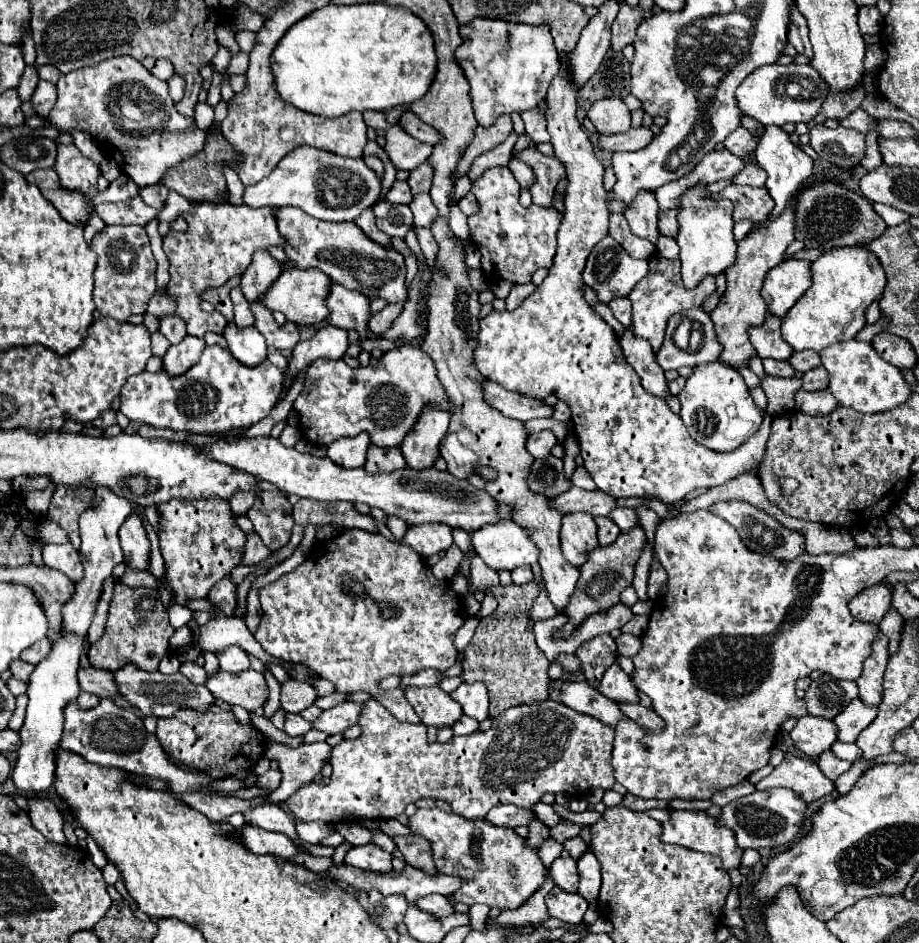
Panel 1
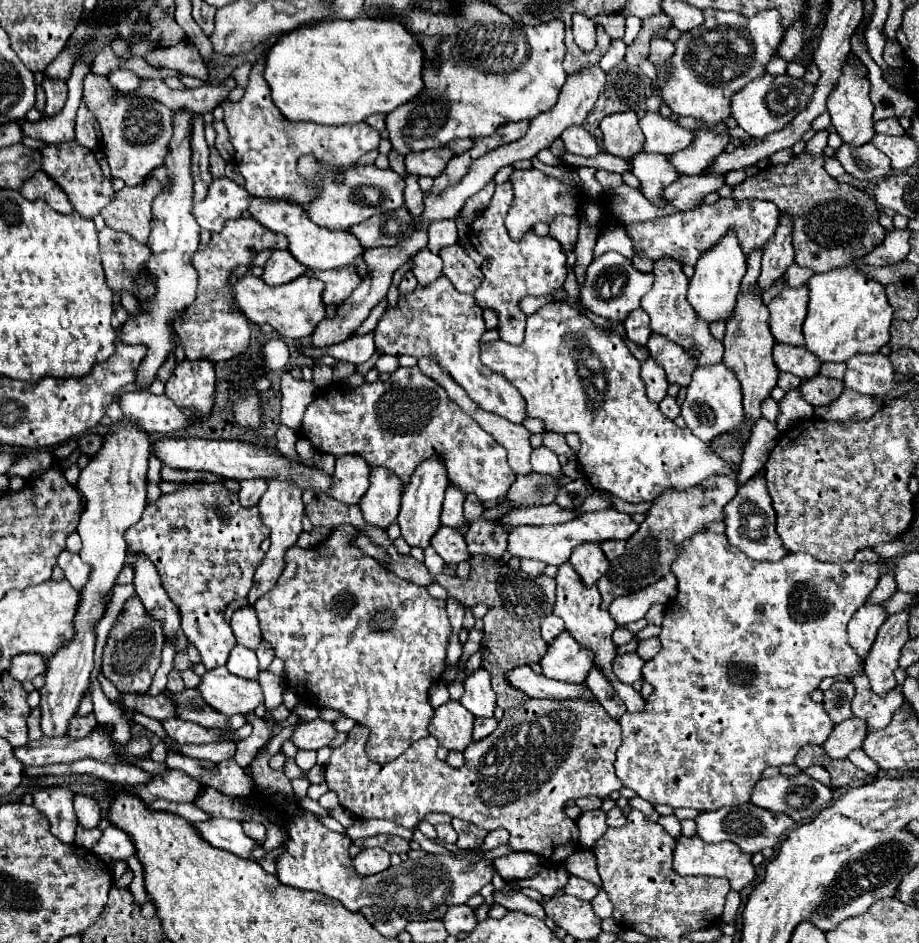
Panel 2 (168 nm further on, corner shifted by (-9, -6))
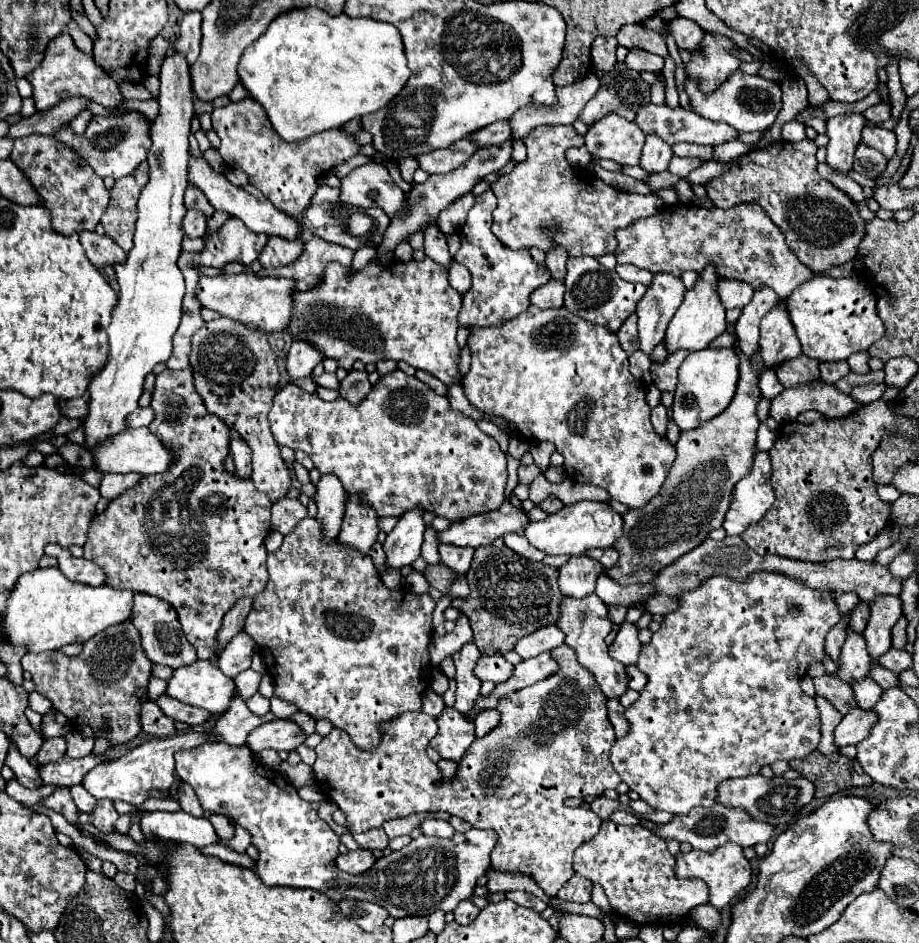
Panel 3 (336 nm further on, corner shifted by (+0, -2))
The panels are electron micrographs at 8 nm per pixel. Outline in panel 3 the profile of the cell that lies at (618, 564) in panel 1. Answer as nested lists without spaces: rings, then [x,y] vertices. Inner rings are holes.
[[[740,358],[740,382],[730,406],[714,420],[680,434],[676,460],[658,496],[654,496],[646,506],[632,508],[622,516],[622,536],[612,544],[620,554],[618,564],[608,570],[612,580],[622,586],[650,582],[658,570],[694,550],[712,530],[722,526],[724,514],[732,502],[732,490],[736,482],[750,472],[750,460],[756,450],[754,442],[760,426],[756,406],[762,398],[758,392],[760,372],[762,360],[758,360],[758,372],[754,372],[754,368]]]

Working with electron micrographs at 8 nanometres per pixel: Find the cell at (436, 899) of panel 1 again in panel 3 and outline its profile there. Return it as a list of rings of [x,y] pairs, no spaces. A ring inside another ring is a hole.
[[[462,900],[462,904],[458,904],[458,908],[454,910],[454,916],[456,916],[456,922],[458,924],[470,924],[476,920],[480,908],[472,904],[472,900]]]

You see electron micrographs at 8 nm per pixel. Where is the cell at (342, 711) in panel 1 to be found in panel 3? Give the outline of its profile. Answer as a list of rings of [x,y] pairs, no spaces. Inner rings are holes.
[[[272,720],[272,722],[264,722],[258,728],[254,728],[248,738],[246,744],[252,752],[260,752],[266,748],[272,748],[276,752],[280,750],[296,750],[296,746],[300,746],[304,742],[304,734],[302,730],[290,722],[290,720]]]

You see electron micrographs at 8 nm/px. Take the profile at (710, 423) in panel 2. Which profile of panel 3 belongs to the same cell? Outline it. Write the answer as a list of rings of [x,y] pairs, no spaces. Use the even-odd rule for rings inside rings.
[[[706,348],[688,354],[678,372],[678,388],[672,406],[672,418],[682,432],[694,430],[702,422],[718,416],[732,402],[738,384],[738,364],[740,358],[734,348]]]

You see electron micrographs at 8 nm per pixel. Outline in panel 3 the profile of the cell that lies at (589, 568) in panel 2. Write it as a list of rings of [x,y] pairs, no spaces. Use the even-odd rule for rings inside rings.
[[[572,556],[562,568],[560,568],[560,590],[564,596],[570,598],[586,598],[596,588],[596,578],[600,576],[602,566],[596,560],[590,560],[588,556]]]

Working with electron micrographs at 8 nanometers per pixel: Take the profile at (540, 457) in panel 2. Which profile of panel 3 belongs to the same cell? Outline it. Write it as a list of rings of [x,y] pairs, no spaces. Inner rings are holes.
[[[520,464],[520,468],[518,468],[518,484],[530,484],[538,476],[540,476],[540,470],[536,468],[536,464],[532,464],[532,466]]]

